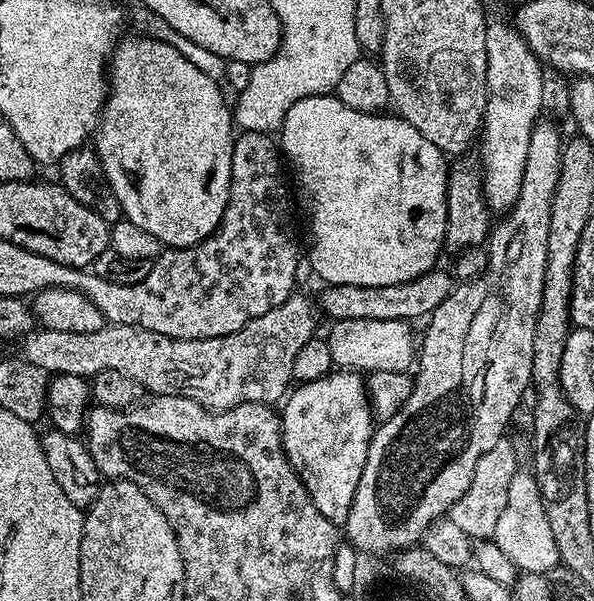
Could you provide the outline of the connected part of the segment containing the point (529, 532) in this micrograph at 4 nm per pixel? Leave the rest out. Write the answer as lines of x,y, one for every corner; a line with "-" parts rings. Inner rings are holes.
519,469
515,477
511,477
507,505
503,505
503,513
499,516
499,525
495,525
492,540
499,545
499,549
503,549
503,553
507,553
507,557
511,557
518,572
527,575
547,573
560,564
559,549
555,549
555,537
551,533
551,525
543,509
543,497
532,470

